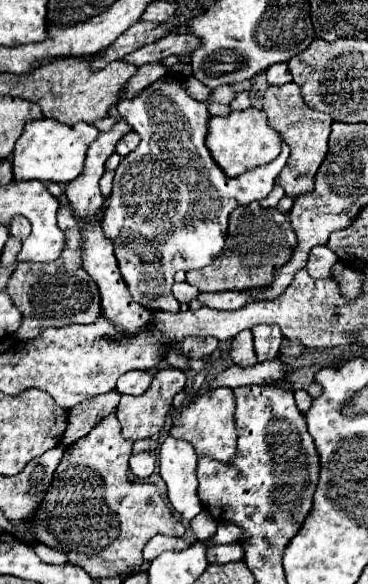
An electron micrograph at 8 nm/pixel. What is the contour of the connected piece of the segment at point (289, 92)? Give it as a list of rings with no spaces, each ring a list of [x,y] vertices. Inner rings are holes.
[[[295,82],[283,86],[269,86],[267,92],[263,94],[263,112],[267,112],[269,124],[281,132],[283,142],[291,150],[287,166],[277,176],[277,184],[285,190],[287,196],[293,198],[311,192],[315,174],[327,154],[327,142],[329,142],[333,118],[325,112],[317,112],[309,108],[301,96],[301,86],[297,86]]]

